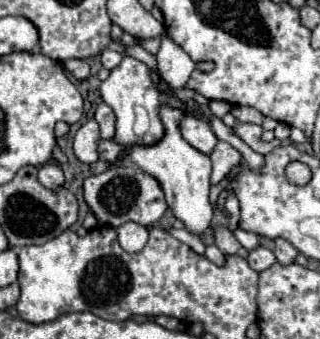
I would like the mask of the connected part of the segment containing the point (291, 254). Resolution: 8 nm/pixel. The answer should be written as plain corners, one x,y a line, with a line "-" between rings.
277,239
275,241
275,257
281,265
291,265
295,263
295,257
297,257
297,249
293,249
293,245
289,245
285,239

